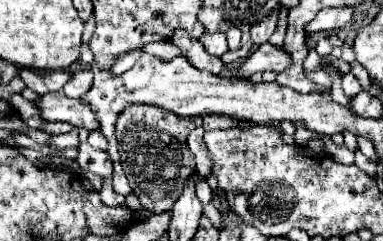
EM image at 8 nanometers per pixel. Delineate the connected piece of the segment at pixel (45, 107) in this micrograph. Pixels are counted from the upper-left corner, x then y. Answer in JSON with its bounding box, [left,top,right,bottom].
[35,91,97,131]

